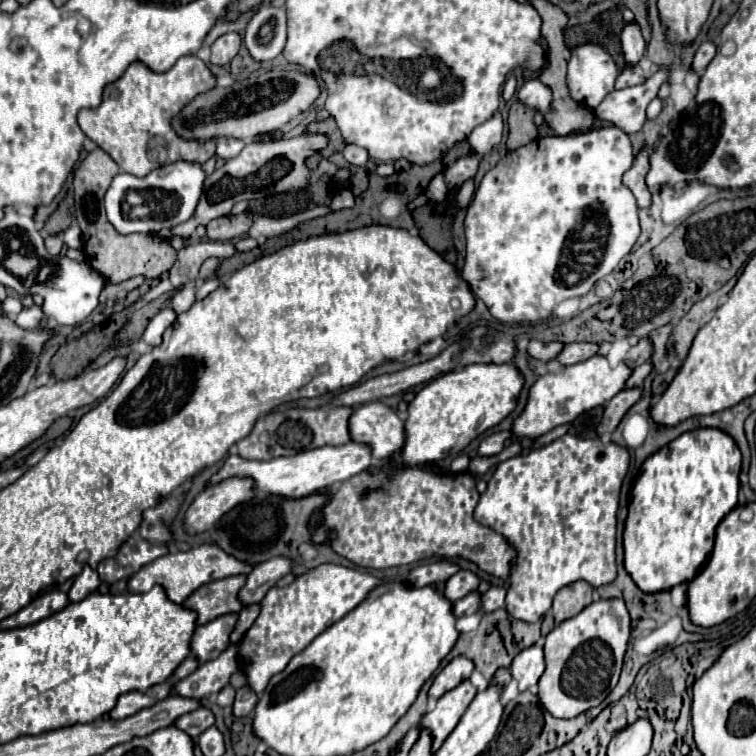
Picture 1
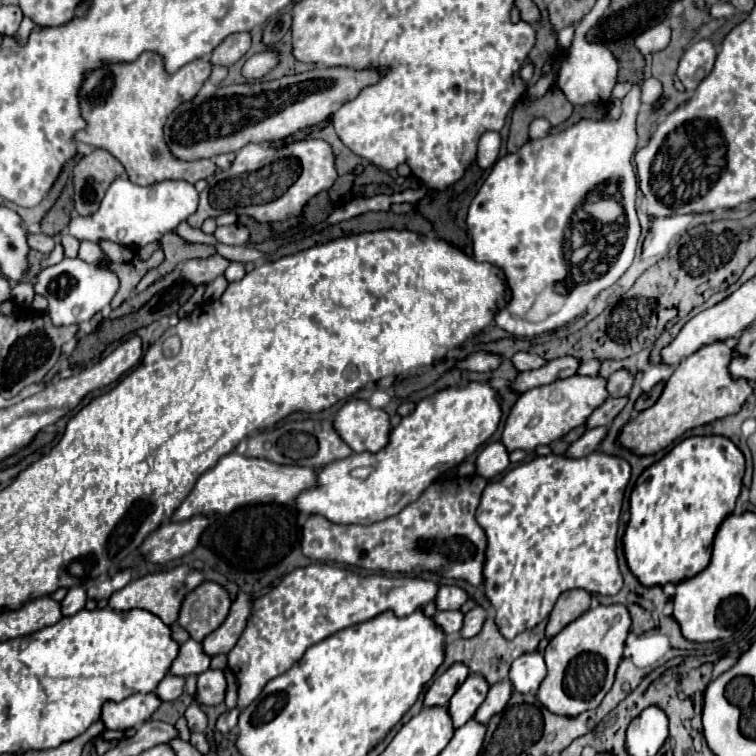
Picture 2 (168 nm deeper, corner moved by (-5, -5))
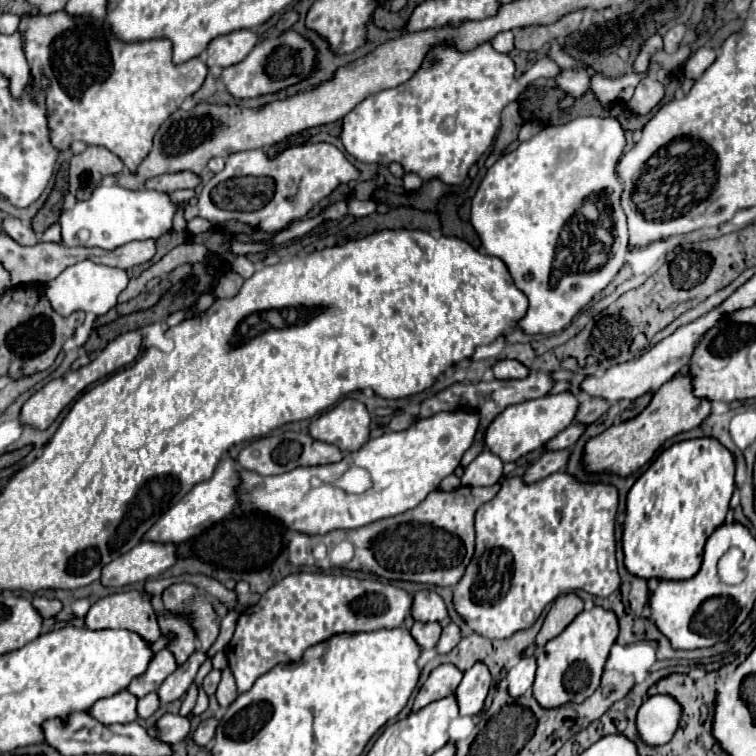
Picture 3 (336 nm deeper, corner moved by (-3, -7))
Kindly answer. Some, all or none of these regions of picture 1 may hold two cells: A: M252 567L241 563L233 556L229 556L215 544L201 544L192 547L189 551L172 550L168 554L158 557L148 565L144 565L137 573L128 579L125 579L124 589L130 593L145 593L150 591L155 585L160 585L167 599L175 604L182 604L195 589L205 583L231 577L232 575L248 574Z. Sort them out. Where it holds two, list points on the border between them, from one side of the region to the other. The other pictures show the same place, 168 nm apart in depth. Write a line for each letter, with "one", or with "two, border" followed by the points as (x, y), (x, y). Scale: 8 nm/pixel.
A: one

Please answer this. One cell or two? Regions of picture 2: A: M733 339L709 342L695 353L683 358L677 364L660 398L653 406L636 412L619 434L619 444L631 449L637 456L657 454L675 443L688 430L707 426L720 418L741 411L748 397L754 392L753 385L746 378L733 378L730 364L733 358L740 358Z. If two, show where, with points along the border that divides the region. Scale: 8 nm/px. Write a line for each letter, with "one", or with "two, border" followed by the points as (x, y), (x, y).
A: one

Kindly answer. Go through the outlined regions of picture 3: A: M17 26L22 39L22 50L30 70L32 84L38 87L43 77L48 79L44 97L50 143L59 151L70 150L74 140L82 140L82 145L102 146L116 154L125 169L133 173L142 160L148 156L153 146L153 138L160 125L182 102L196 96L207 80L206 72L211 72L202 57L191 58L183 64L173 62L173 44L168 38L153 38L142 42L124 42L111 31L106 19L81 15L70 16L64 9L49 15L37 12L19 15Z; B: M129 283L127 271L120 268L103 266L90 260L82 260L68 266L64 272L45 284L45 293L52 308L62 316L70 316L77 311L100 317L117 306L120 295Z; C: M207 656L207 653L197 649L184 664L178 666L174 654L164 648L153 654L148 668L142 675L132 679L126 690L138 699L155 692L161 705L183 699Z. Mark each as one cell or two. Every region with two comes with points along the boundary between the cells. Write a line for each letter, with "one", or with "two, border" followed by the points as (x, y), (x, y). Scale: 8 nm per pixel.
A: one
B: one
C: two, border (178, 667), (161, 682), (155, 693)

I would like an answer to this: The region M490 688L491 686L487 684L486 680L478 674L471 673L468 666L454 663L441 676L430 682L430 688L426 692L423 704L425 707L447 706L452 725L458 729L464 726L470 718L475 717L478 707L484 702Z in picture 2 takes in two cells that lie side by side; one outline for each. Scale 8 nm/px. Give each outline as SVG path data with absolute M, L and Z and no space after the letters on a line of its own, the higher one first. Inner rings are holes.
M452 664L446 672L430 682L430 688L428 688L423 701L425 707L447 706L452 695L470 674L470 669L465 664Z
M474 673L468 675L447 705L455 729L464 726L470 718L475 717L478 707L484 702L490 688L491 686L482 676Z

